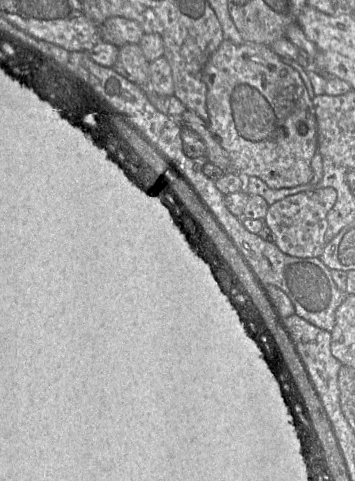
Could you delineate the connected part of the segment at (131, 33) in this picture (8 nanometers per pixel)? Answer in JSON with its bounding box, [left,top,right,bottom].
[100,16,144,48]

